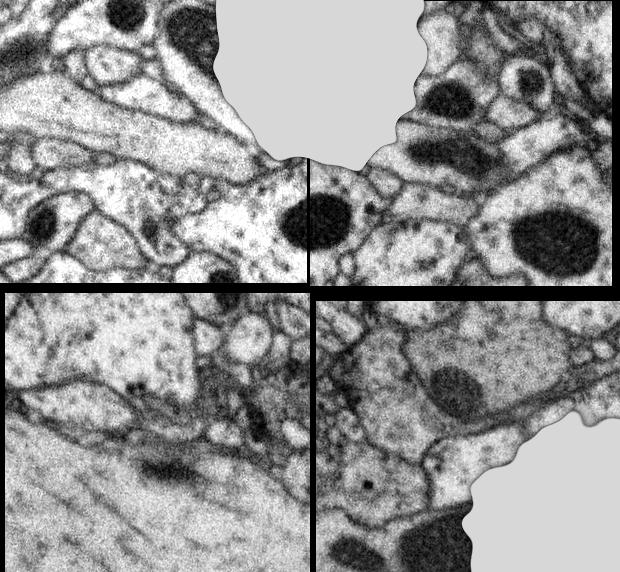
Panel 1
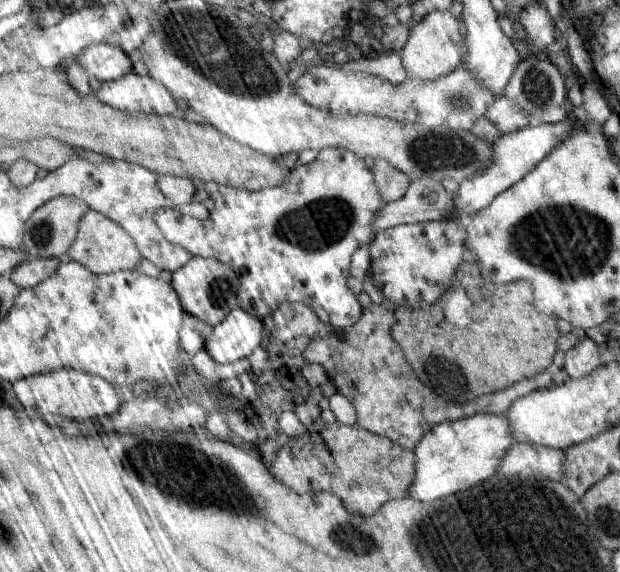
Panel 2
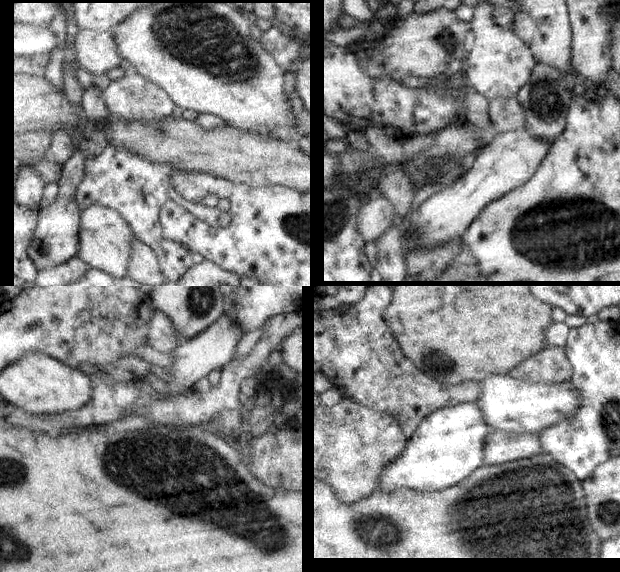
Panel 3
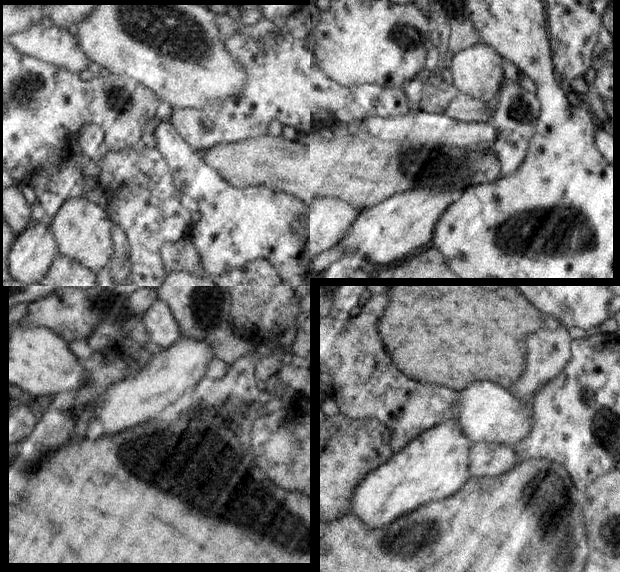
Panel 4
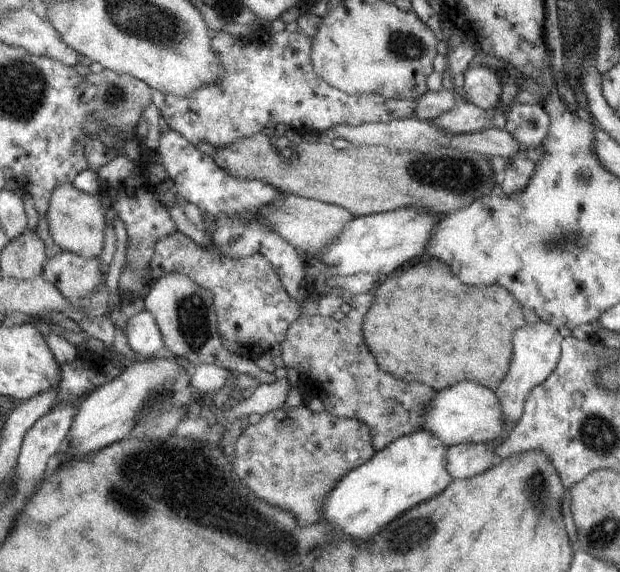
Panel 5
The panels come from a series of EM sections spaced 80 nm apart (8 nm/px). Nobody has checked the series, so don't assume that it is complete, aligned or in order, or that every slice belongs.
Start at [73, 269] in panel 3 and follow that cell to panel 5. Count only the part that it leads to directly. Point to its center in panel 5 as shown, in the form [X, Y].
[75, 277]

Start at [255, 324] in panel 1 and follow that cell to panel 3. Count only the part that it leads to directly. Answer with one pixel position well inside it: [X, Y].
[194, 358]

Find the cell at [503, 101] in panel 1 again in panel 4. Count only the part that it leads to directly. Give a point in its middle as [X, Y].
[463, 107]

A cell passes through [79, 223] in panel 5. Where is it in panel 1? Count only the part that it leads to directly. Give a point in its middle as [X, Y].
[101, 245]

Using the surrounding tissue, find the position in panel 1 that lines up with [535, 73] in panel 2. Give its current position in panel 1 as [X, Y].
[527, 73]

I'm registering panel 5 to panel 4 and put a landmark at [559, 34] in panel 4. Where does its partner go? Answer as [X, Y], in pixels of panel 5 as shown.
[567, 43]

